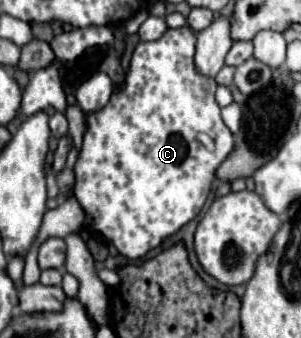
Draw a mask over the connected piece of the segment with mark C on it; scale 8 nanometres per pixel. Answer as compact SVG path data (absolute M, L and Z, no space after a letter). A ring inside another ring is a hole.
M189 26L169 28L153 42L139 42L129 64L125 88L115 92L103 110L87 118L89 128L75 164L75 198L87 218L93 220L93 228L131 260L145 256L163 238L175 234L199 214L209 196L217 166L233 150L233 134L223 124L221 108L215 102L217 82L195 70L193 54L195 34ZM199 134L207 134L215 146L207 148L199 140Z

